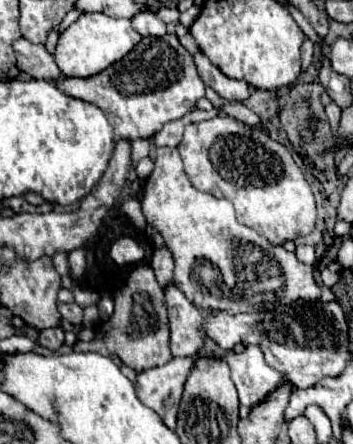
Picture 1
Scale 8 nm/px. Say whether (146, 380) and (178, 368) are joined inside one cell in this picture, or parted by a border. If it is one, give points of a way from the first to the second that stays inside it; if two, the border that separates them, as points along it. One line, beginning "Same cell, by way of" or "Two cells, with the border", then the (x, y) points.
Same cell, by way of (161, 374)

